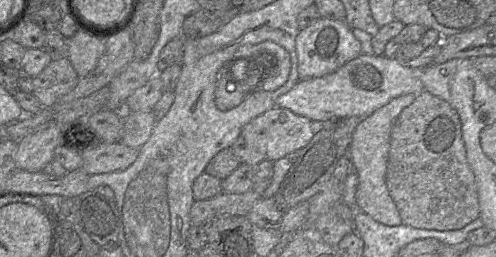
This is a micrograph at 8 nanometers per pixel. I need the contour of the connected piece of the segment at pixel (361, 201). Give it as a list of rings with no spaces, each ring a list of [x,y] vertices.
[[[416,94],[396,97],[374,111],[370,116],[364,118],[355,128],[352,142],[345,155],[351,161],[358,176],[358,186],[355,195],[357,206],[363,213],[387,226],[399,226],[402,224],[401,216],[386,184],[391,130],[402,110],[412,104],[416,97]]]

